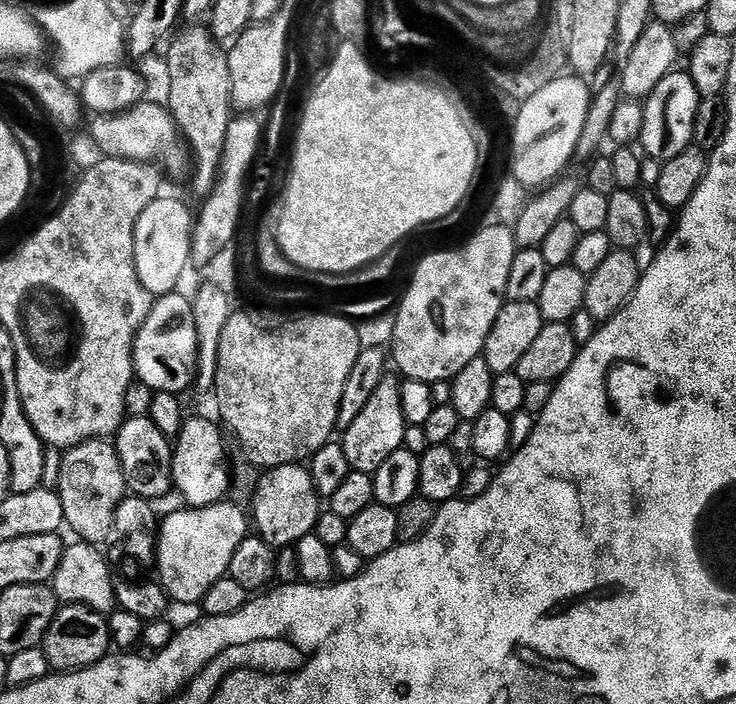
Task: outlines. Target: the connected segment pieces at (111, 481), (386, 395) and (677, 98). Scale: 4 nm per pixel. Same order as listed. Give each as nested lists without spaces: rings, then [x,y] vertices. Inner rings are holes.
[[[104,438],[83,440],[81,444],[75,444],[72,448],[67,449],[61,456],[64,457],[60,460],[60,485],[58,485],[58,491],[62,502],[62,510],[64,511],[65,525],[69,529],[72,527],[80,535],[77,537],[83,543],[93,546],[103,545],[104,519],[117,506],[118,500],[126,496],[124,472],[120,469],[120,459],[116,454],[115,447]]]
[[[386,374],[382,378],[382,382],[378,382],[378,390],[374,390],[374,394],[370,394],[370,402],[366,402],[366,406],[362,406],[362,414],[358,414],[358,418],[354,418],[354,422],[350,422],[343,429],[342,445],[346,462],[351,471],[373,474],[382,466],[384,460],[395,451],[405,447],[406,421],[399,398],[401,383],[399,375]]]
[[[687,71],[668,72],[666,78],[662,78],[662,82],[658,82],[658,86],[654,86],[654,90],[643,101],[644,117],[638,141],[639,147],[644,147],[643,155],[663,162],[689,147],[694,140],[701,99]]]

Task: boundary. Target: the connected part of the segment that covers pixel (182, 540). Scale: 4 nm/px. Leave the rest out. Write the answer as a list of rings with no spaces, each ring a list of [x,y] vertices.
[[[221,502],[205,508],[185,507],[184,512],[172,512],[161,524],[158,524],[158,535],[155,537],[154,554],[156,554],[156,572],[158,583],[168,594],[169,601],[180,604],[199,605],[215,583],[228,575],[228,566],[234,550],[249,535],[250,520],[236,504]]]

